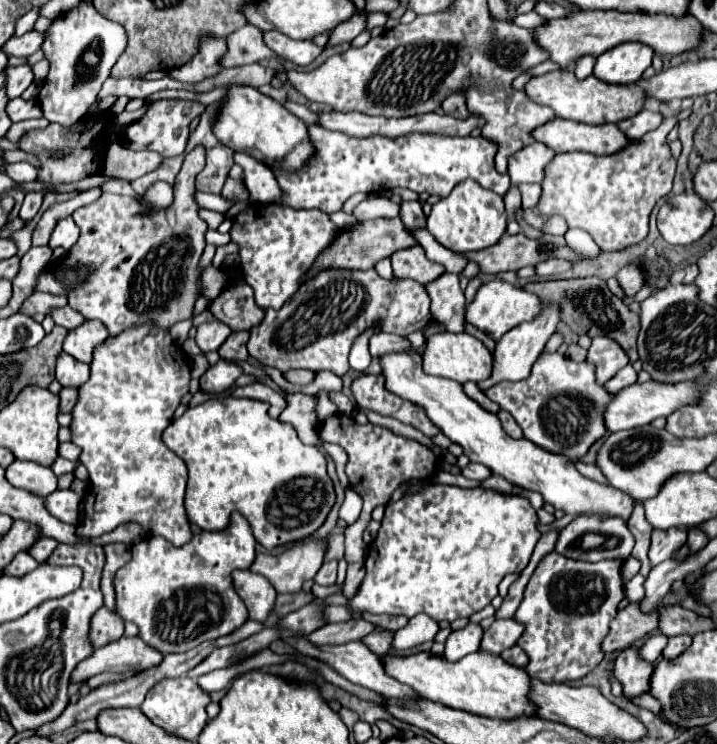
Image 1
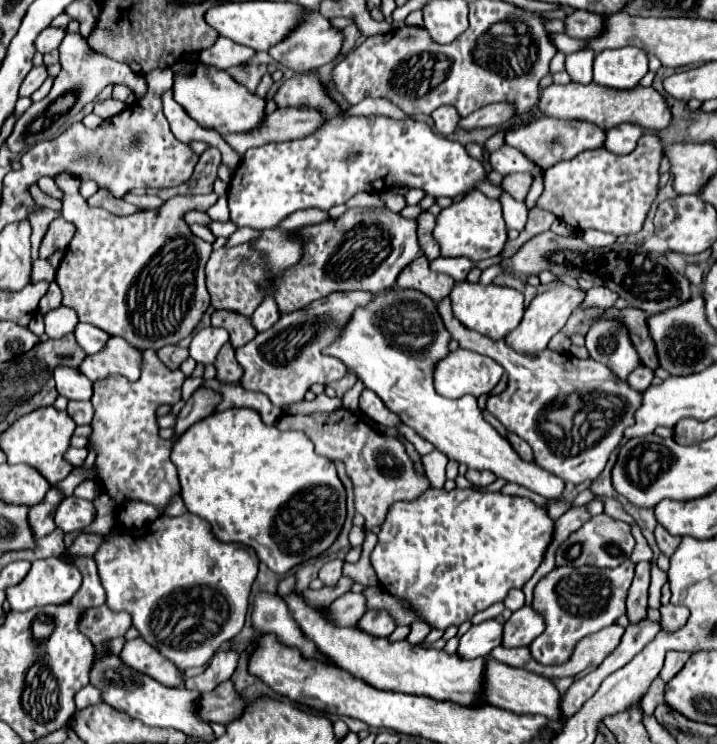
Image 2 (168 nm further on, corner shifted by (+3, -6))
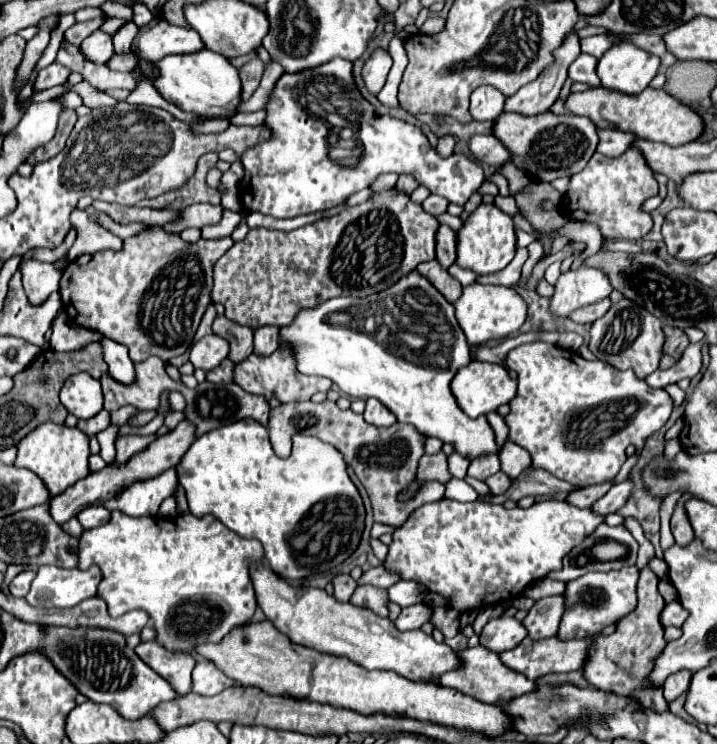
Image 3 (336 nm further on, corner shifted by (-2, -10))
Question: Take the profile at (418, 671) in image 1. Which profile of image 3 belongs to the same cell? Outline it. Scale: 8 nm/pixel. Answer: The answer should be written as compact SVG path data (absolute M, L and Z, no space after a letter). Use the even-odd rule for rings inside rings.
M265 562L251 564L249 576L255 588L257 604L261 604L263 614L271 620L279 632L289 636L295 644L335 654L347 656L355 664L367 670L395 670L409 680L429 680L437 682L437 676L459 668L459 656L447 646L437 644L423 630L401 632L389 618L377 616L369 608L359 608L349 602L339 602L321 588L291 586L287 580L277 576Z

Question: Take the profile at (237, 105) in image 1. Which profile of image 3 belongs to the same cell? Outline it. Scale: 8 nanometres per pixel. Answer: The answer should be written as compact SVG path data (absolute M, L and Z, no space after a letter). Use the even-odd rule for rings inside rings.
M201 50L189 56L165 56L161 62L153 62L153 66L157 68L157 74L147 74L137 66L135 78L149 80L167 102L177 104L181 110L195 112L205 118L231 118L233 110L241 102L241 80L237 68L217 52Z

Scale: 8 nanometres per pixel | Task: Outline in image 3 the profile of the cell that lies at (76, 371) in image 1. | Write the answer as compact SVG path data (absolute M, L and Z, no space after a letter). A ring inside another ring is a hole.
M85 372L69 376L61 390L61 402L75 418L89 420L103 410L101 382Z

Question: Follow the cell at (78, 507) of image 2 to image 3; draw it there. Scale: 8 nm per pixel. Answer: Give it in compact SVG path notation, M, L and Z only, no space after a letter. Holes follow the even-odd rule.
M91 506L91 508L85 508L83 512L79 512L77 518L83 528L95 528L95 526L109 522L109 510L103 506Z

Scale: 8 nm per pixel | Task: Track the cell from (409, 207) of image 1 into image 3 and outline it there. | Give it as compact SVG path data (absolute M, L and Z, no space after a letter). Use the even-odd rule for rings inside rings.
M439 226L437 230L437 260L443 268L449 268L457 258L457 232L449 226Z

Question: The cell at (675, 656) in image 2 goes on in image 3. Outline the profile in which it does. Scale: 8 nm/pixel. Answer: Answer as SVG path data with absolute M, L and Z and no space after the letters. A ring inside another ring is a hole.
M681 670L681 672L675 672L673 676L669 676L663 684L663 690L665 690L665 700L667 702L673 702L675 698L679 698L681 694L687 692L689 684L691 684L691 672L689 670Z

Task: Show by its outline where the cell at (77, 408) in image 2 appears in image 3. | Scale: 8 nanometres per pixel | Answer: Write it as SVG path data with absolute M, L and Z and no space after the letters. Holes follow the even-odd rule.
M101 410L97 416L93 416L93 418L89 418L89 420L79 420L77 428L79 428L81 432L85 432L87 436L95 436L95 434L99 434L101 430L105 430L109 424L111 424L109 412Z

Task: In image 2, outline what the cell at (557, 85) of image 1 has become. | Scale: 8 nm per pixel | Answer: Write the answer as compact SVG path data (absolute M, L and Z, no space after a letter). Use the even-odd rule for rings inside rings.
M594 82L590 84L550 84L540 92L538 108L542 116L560 118L560 120L584 120L590 124L596 124L602 130L614 128L616 124L634 122L642 128L650 130L662 130L670 124L670 110L664 102L664 98L654 88L630 88L630 90L614 90L606 86L598 86Z

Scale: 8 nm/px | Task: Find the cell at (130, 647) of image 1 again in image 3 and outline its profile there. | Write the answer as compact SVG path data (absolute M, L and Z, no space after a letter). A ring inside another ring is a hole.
M157 640L141 642L135 652L139 658L151 666L161 678L165 678L179 696L191 692L191 672L195 668L195 658L185 652L171 652Z

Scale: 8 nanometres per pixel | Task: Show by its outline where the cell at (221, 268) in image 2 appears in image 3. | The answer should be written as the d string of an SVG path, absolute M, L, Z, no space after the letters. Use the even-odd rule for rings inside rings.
M395 188L385 192L373 192L373 196L353 208L347 208L335 216L321 218L313 224L297 228L293 232L253 228L245 240L233 244L213 268L213 302L225 306L225 316L237 324L249 328L261 328L267 324L285 326L291 324L301 308L313 308L335 296L365 298L373 292L381 292L393 286L401 276L411 272L417 264L435 260L435 232L439 222L427 214L421 204L413 202L409 194Z

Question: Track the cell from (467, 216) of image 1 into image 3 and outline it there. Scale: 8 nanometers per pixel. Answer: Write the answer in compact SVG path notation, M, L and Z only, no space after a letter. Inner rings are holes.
M481 204L457 232L457 264L473 270L477 276L493 274L505 268L515 256L515 228L513 220L503 214L495 204Z

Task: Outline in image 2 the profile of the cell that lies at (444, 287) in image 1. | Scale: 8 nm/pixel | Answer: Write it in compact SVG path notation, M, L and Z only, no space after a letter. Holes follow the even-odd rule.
M446 296L442 302L436 304L440 318L444 320L444 326L448 328L450 336L468 350L474 350L478 354L484 354L488 358L492 358L494 362L498 362L506 374L508 374L508 386L504 392L496 394L496 396L488 396L486 408L492 416L496 416L506 430L516 432L520 438L524 438L532 450L534 450L534 462L538 466L542 466L544 470L556 474L558 478L562 478L564 482L572 482L572 484L582 484L582 482L592 482L604 468L610 452L620 444L622 440L622 432L626 426L632 424L634 412L640 406L640 392L628 388L626 382L622 382L620 378L616 378L612 374L612 370L592 358L580 360L574 358L572 354L560 354L554 350L544 350L538 356L522 356L518 352L514 352L512 348L508 348L504 344L504 340L494 342L488 336L480 334L480 332L472 332L470 328L464 328L454 316L452 316L452 308L450 308L450 296ZM568 410L570 412L570 424L566 424L568 428L564 428L562 422L556 420L556 412Z

